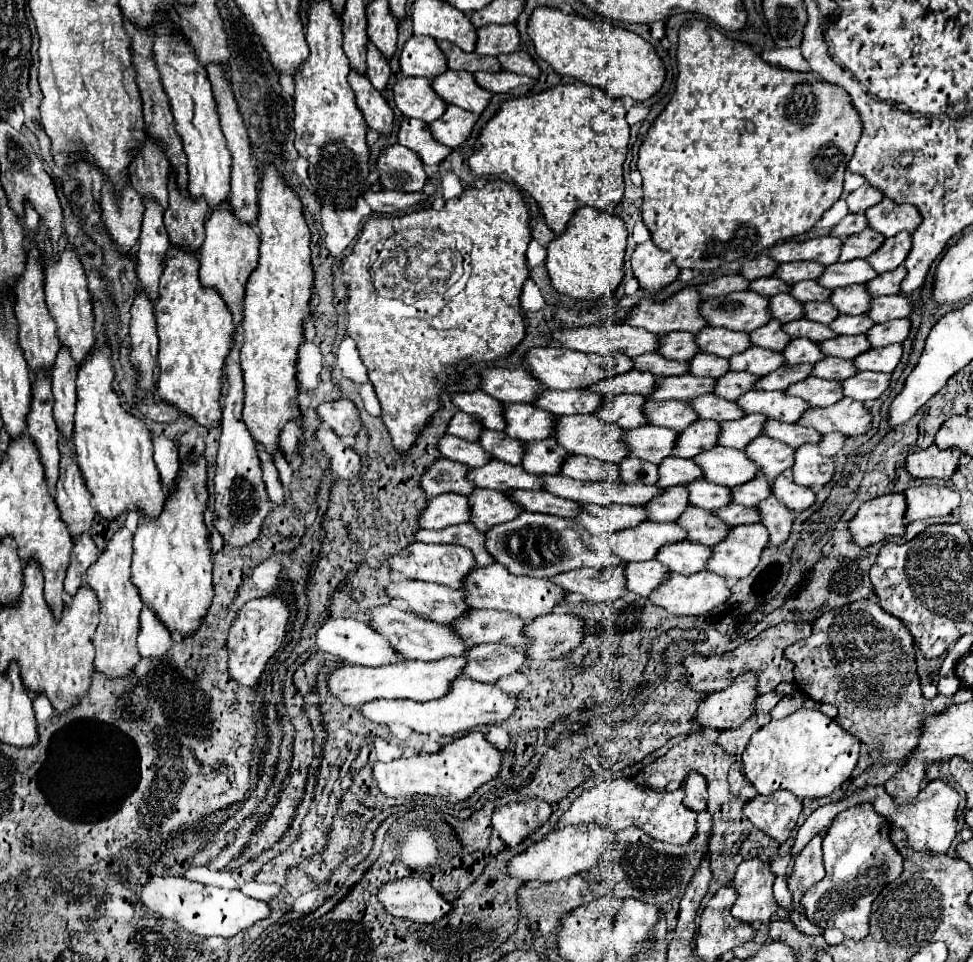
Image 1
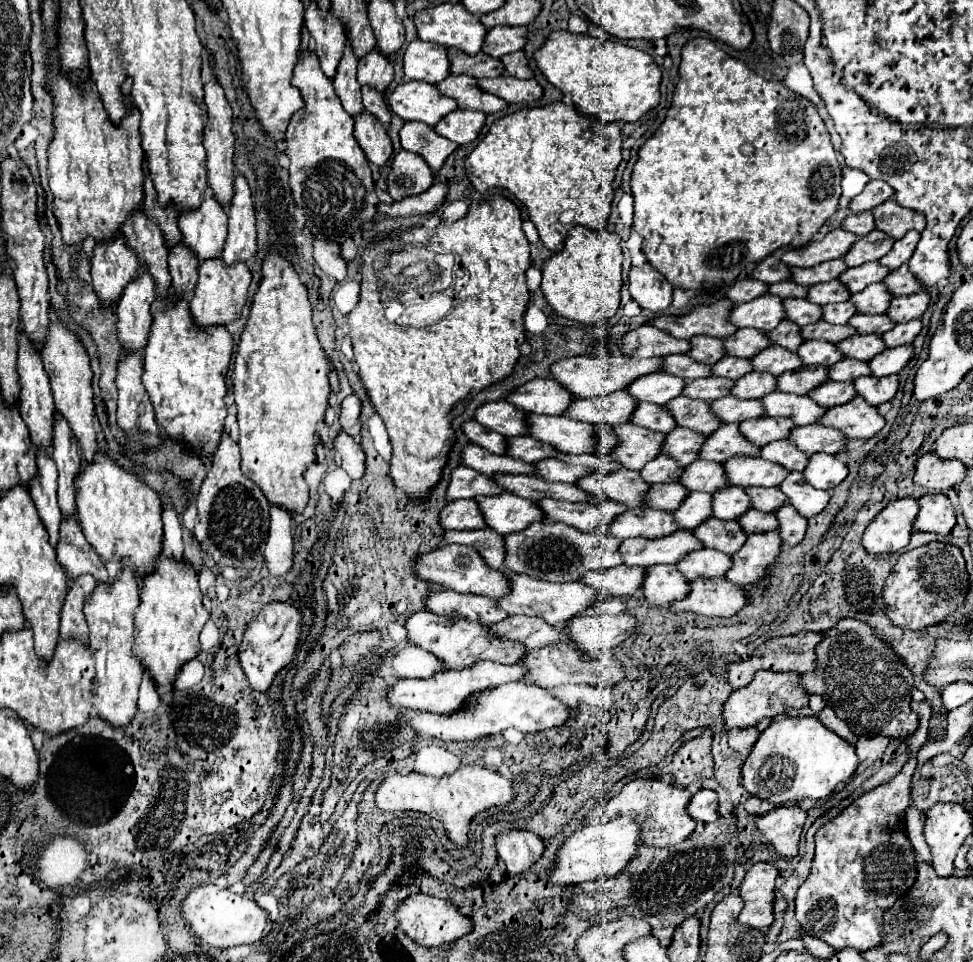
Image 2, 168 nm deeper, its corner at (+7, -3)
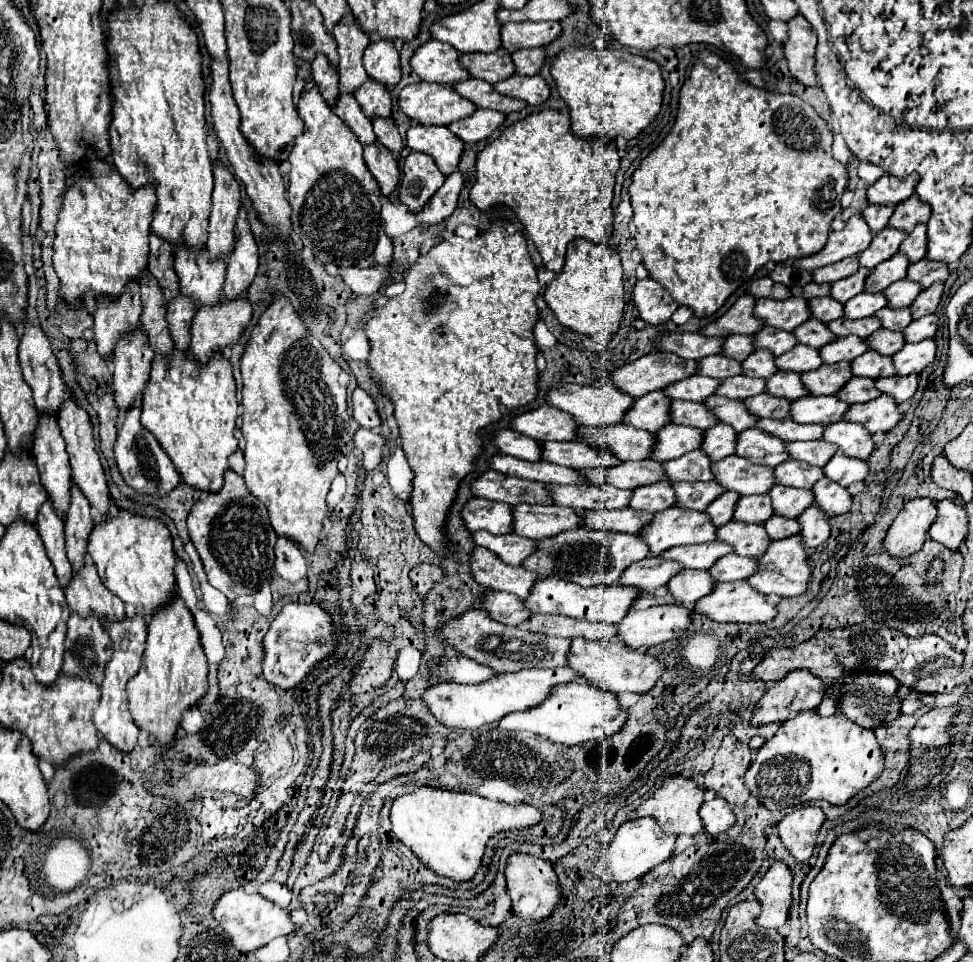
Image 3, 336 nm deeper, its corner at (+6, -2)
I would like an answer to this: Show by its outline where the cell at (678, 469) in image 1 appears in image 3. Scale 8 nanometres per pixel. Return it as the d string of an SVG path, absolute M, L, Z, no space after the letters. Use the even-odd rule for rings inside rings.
M737 455L713 463L713 473L723 487L727 487L729 491L737 491L739 495L767 493L777 483L773 467L749 463L749 459Z

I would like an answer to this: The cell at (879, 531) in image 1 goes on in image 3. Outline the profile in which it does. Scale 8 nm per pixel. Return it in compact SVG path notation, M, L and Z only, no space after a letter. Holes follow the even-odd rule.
M931 499L909 501L893 521L891 529L887 531L885 549L889 551L889 555L909 557L917 553L923 547L935 517L937 517L935 501Z

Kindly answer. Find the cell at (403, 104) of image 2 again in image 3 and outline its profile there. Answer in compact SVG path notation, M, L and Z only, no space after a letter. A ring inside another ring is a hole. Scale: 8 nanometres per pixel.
M421 81L401 91L399 109L423 125L449 125L469 117L477 107L449 85Z

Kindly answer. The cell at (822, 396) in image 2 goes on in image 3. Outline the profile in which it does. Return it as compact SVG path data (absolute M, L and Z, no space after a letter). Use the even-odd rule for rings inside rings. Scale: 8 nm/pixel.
M853 377L839 393L837 397L841 401L847 401L847 403L867 403L875 397L879 397L881 391L877 391L875 387L875 381L873 379L865 379L865 377Z

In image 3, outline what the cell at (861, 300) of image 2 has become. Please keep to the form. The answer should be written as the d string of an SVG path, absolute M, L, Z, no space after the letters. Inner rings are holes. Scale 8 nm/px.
M897 281L893 283L889 289L885 289L885 297L889 299L889 307L909 307L913 303L913 299L917 299L917 295L923 291L921 283L913 283L913 281Z

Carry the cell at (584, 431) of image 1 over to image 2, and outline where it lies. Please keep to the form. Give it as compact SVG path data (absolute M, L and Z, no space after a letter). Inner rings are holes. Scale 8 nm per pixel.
M620 424L612 428L616 436L616 450L608 456L612 456L620 466L630 470L640 470L648 460L660 454L660 444L664 440L664 434L650 432L646 428L640 428L636 424Z

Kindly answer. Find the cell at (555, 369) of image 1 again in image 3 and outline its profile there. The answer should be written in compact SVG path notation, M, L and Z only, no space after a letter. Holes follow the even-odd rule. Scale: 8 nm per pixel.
M655 351L617 369L611 379L621 391L641 397L651 391L661 391L695 373L697 361L687 361L667 351Z

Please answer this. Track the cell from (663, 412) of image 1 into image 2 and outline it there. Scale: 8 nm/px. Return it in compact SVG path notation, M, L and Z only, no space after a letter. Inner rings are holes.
M678 396L676 400L670 400L666 404L668 412L676 416L676 424L690 428L700 434L710 434L714 432L722 422L710 412L708 402L704 400L692 400L686 396Z

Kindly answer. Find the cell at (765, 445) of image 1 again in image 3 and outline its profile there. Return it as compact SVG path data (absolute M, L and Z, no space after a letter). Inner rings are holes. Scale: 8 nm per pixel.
M823 439L819 441L795 441L795 443L787 443L787 451L793 459L805 461L809 465L817 465L817 467L825 467L825 463L837 453L837 445L835 443L825 443Z

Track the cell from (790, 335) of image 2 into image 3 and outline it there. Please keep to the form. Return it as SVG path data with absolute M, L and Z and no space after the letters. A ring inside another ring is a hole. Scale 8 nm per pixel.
M809 319L809 321L805 321L805 323L799 325L793 333L795 333L795 337L797 337L801 343L805 343L805 345L809 345L809 347L817 347L817 349L821 349L821 347L825 347L827 343L831 343L831 341L837 339L837 337L829 331L829 327L825 327L825 323L821 323L819 319Z

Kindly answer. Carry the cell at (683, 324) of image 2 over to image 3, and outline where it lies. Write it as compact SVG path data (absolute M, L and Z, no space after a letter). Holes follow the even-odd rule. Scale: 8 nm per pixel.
M743 295L735 301L735 305L717 321L709 323L701 333L709 337L729 337L733 333L745 333L755 335L765 325L761 319L755 319L753 307L755 307L753 295Z

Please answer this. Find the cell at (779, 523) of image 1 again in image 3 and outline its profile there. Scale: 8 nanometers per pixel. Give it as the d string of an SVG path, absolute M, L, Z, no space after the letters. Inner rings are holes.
M811 505L807 511L799 515L801 535L807 549L815 549L831 537L831 523L825 511L819 511L817 505Z

